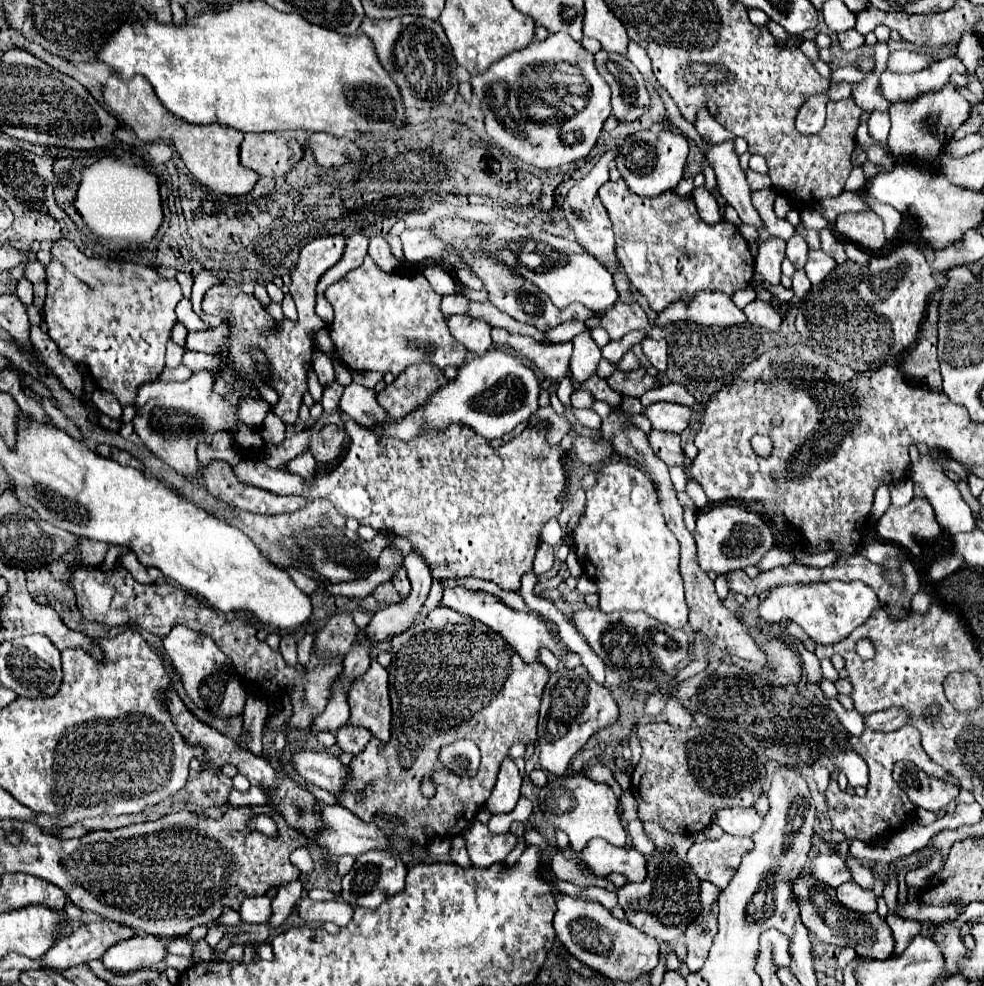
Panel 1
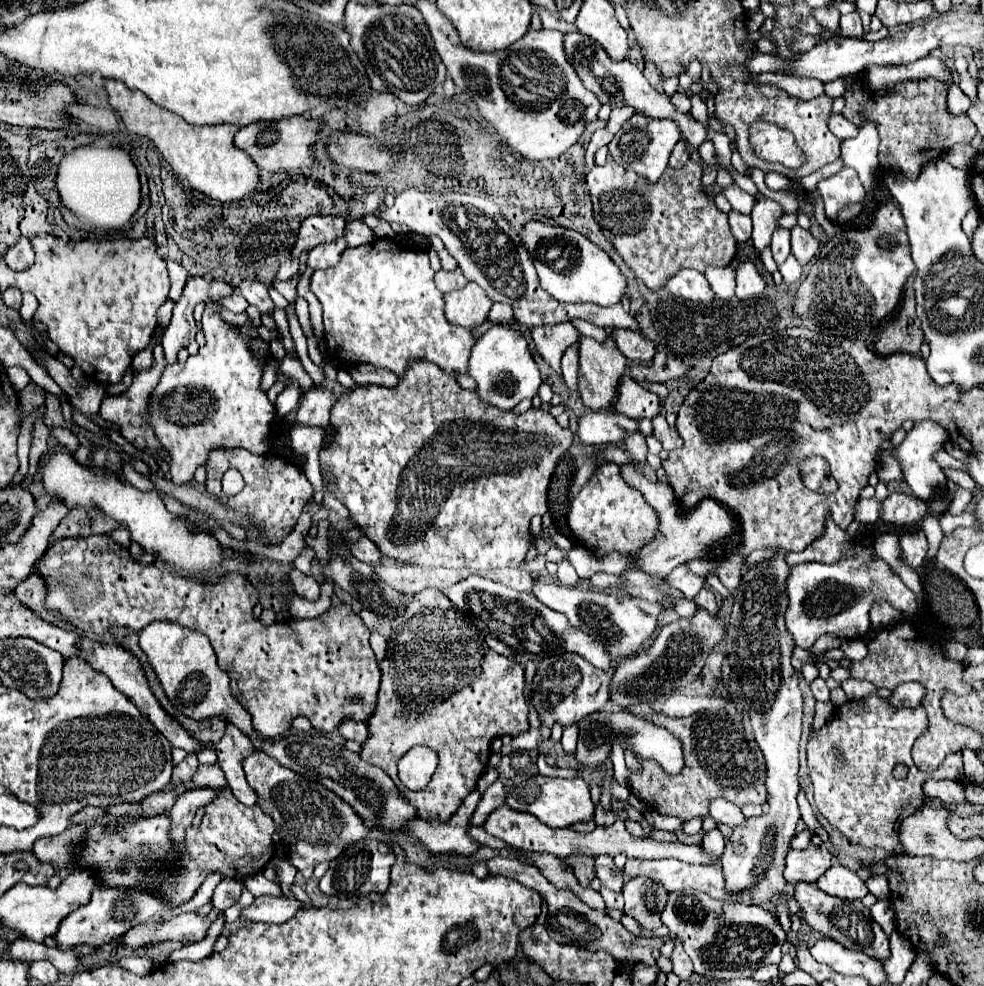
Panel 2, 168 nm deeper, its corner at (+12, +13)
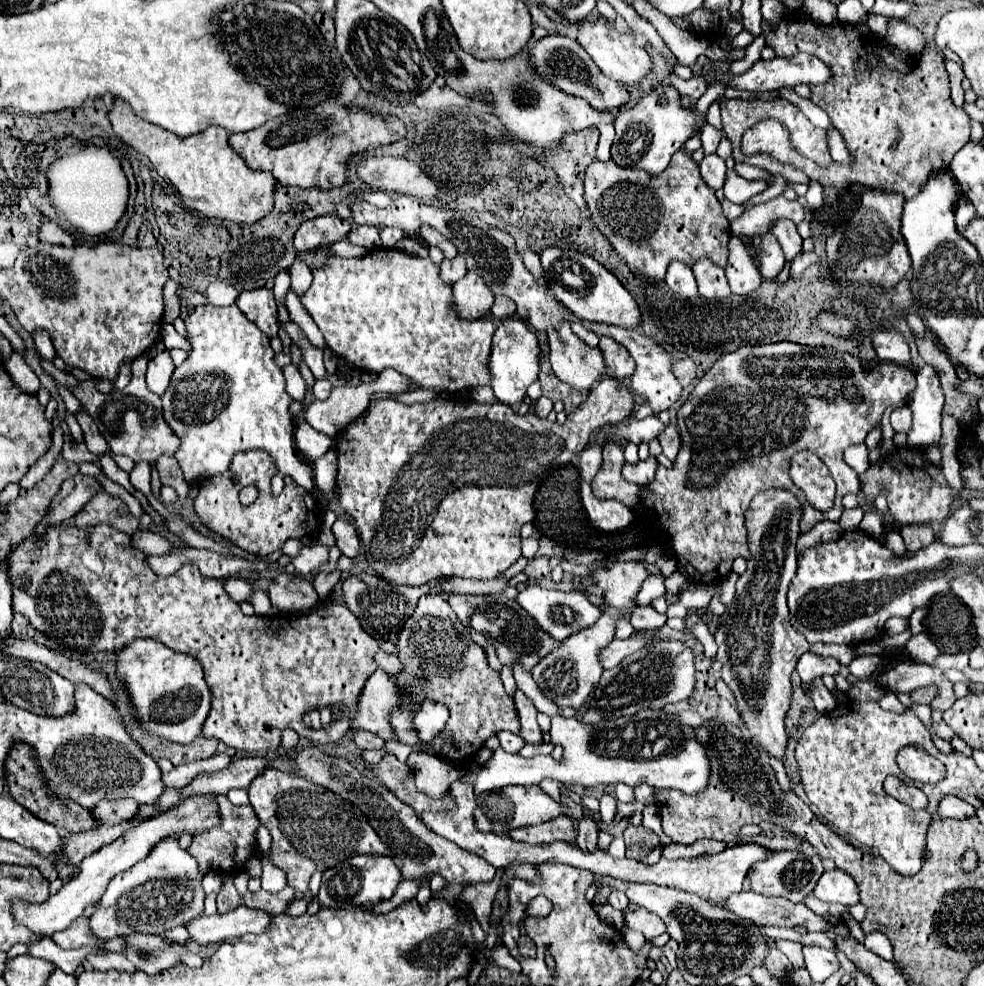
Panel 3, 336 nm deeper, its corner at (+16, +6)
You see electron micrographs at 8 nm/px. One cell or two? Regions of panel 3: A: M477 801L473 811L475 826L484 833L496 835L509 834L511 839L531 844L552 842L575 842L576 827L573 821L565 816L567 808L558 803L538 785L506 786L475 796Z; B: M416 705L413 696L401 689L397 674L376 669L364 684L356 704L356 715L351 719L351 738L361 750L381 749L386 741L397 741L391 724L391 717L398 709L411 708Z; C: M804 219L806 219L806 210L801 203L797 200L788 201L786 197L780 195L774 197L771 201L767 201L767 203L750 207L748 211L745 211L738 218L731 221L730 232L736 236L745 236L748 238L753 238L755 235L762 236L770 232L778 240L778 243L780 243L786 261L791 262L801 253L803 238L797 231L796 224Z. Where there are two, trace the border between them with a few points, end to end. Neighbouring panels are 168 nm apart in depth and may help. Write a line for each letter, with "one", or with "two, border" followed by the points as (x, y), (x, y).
A: two, border (564, 814), (562, 813), (538, 825), (513, 828), (509, 833)
B: two, border (352, 732), (368, 730), (385, 741)
C: two, border (795, 224), (789, 218), (778, 218), (769, 226), (769, 231)

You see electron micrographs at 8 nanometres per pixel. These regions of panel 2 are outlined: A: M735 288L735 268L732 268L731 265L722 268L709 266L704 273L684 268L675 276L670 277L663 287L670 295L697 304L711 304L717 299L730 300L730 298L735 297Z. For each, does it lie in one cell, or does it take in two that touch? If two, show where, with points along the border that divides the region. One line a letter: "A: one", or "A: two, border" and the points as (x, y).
A: two, border (704, 273), (709, 286), (717, 298)

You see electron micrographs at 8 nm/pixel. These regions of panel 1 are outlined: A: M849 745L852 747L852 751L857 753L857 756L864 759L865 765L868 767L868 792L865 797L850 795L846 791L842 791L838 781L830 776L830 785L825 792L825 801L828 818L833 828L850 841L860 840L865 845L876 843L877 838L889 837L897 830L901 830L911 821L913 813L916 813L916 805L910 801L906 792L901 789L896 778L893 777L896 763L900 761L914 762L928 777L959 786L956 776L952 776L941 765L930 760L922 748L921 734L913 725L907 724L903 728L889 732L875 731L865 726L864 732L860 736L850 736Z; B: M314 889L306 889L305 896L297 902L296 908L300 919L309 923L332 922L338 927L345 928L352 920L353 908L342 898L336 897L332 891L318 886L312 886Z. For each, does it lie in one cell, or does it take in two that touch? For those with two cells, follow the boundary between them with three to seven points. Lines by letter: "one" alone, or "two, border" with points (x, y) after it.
A: one
B: two, border (304, 896), (316, 901), (335, 898)

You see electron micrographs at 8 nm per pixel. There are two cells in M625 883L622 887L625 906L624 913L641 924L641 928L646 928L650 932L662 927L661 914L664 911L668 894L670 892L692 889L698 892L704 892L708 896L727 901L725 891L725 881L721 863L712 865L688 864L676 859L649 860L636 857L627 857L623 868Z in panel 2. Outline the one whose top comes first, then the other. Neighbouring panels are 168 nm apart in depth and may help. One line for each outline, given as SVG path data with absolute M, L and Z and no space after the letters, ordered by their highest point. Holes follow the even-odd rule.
M627 857L626 863L623 868L624 877L627 879L646 876L654 882L661 885L661 887L670 892L682 891L685 889L692 889L698 892L704 892L708 896L720 900L727 901L727 893L725 891L725 881L721 863L712 865L703 864L688 864L688 862L681 862L676 859L660 859L649 860L640 859L636 857Z
M640 876L630 879L626 878L621 893L625 901L624 913L635 918L641 924L641 928L646 928L646 930L652 932L662 927L661 914L664 911L666 902L668 902L668 890L661 887L654 880L649 879L649 877Z

